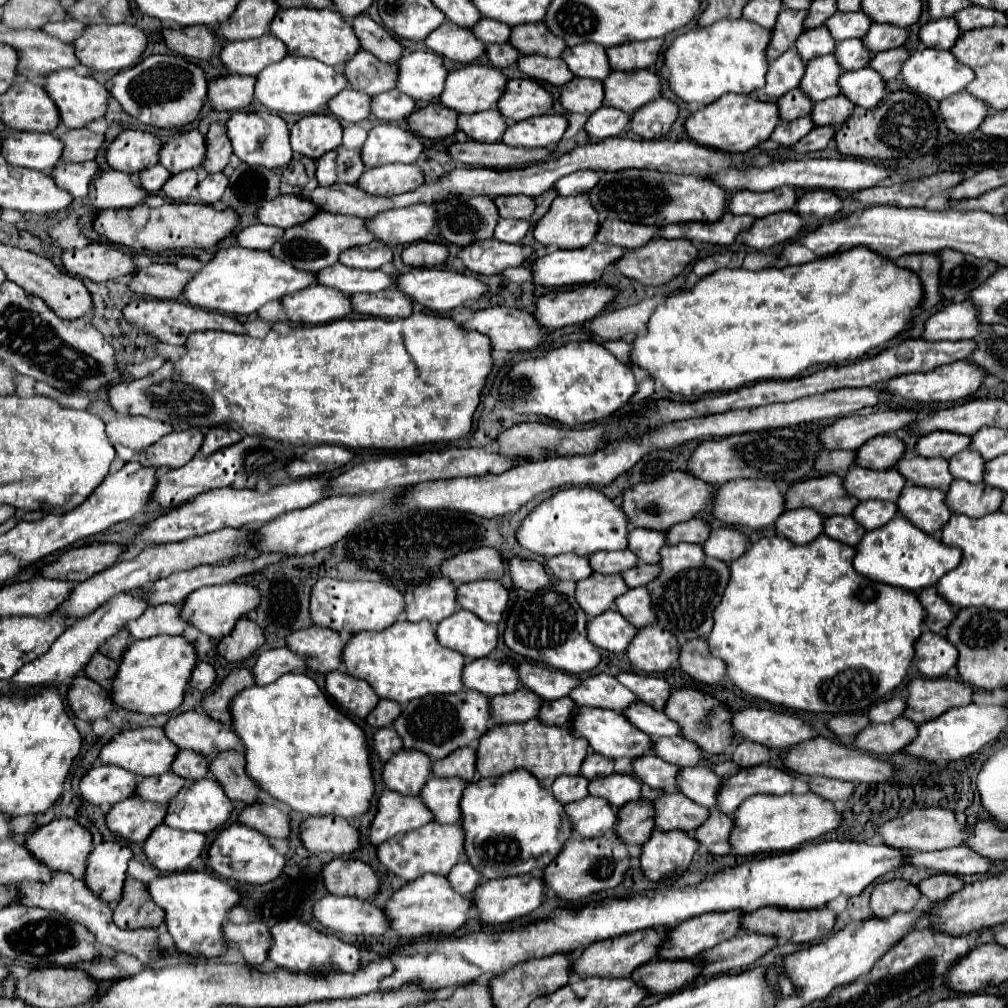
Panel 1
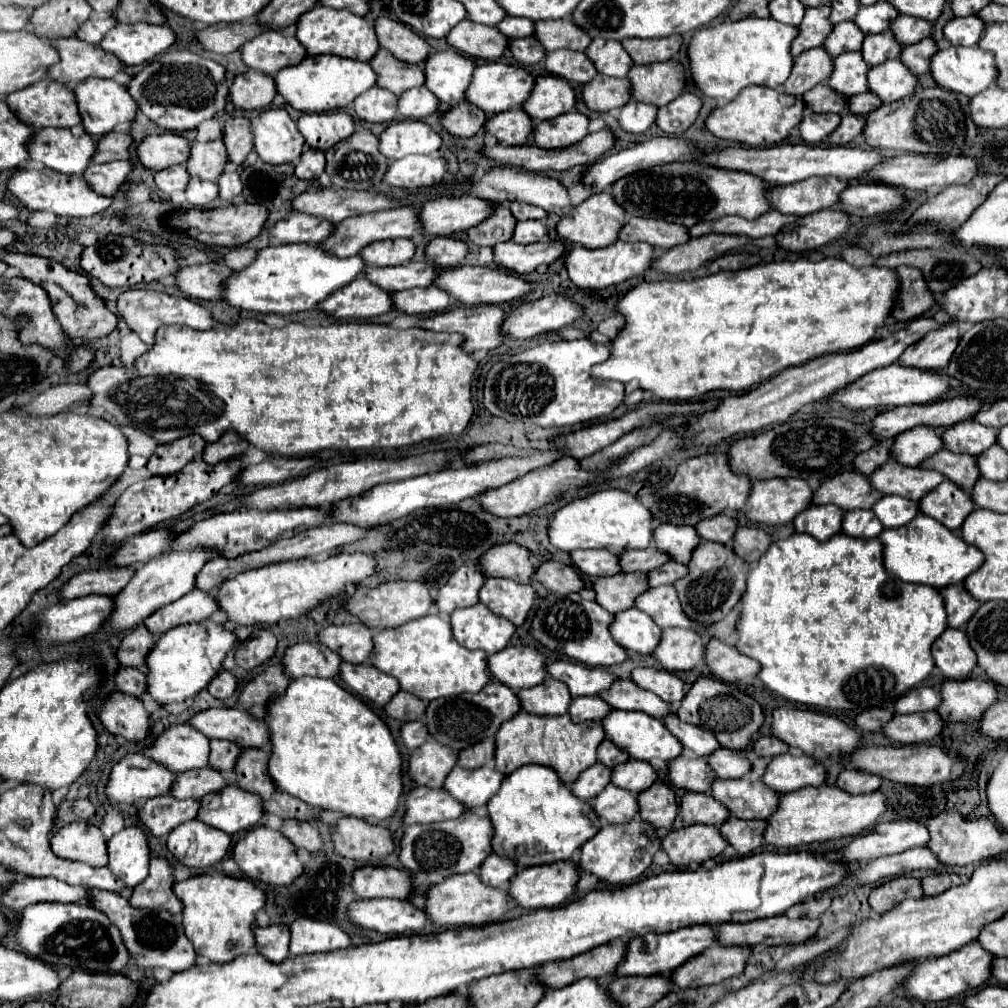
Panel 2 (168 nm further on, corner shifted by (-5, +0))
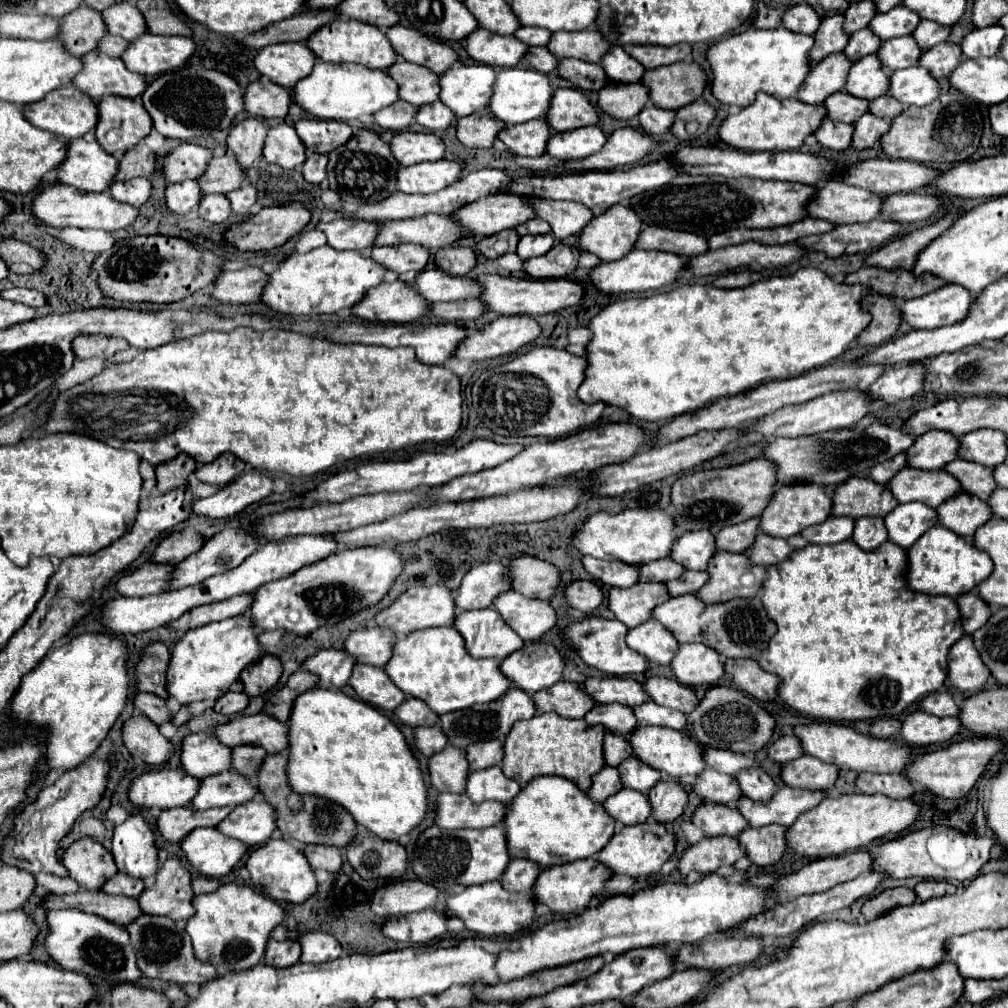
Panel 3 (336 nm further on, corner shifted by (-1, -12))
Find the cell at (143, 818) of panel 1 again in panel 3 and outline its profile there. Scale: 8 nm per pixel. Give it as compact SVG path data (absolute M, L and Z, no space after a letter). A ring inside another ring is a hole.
M188 806L172 808L158 816L158 830L166 840L182 842L192 830L200 826L218 826L230 812L232 808L212 808L206 812L194 812Z

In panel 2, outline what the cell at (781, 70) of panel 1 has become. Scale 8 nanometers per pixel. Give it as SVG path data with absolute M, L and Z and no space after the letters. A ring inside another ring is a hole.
M812 48L794 58L790 78L782 88L786 94L802 96L802 92L808 92L816 84L828 82L830 72L832 72L832 56L828 56L824 48Z

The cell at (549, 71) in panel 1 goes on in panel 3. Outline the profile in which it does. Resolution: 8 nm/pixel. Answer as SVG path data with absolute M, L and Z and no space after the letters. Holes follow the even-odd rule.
M576 58L560 60L558 72L584 92L594 92L594 90L598 92L608 84L608 76L604 74L604 68L600 64L582 62Z

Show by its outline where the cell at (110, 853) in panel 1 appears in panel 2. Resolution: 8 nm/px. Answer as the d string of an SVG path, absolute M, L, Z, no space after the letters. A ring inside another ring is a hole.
M140 826L124 828L108 840L108 868L116 880L122 880L126 888L138 886L148 876L150 850L146 834Z

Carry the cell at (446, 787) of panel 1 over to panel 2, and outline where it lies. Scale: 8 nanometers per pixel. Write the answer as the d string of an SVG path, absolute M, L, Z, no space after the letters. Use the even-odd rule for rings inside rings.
M454 766L450 776L444 780L444 790L458 802L464 804L466 812L474 812L478 806L484 806L502 784L502 774L490 766L476 770L464 770Z

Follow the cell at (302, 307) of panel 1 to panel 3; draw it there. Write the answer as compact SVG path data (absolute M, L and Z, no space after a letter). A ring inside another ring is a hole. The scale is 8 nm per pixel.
M406 280L384 282L372 288L362 302L352 308L352 314L368 320L368 322L416 322L430 312L430 302L422 298L412 284Z

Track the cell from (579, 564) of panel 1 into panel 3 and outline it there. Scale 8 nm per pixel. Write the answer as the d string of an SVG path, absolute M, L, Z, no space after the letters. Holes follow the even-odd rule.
M584 556L584 568L588 570L588 574L592 574L592 578L600 584L610 584L610 586L618 586L618 588L628 588L632 584L638 582L638 568L630 566L630 564L622 564L622 562L608 562L608 560L598 560L592 556Z

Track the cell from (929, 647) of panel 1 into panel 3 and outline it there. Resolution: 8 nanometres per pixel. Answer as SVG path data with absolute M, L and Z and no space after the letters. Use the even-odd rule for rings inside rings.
M970 636L958 640L948 654L948 678L952 686L966 692L980 692L990 678L990 670L978 656Z

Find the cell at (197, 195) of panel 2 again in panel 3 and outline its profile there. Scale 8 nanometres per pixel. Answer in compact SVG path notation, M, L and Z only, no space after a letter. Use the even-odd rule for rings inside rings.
M206 194L200 202L198 214L200 214L200 218L204 218L208 222L216 222L216 224L226 222L232 216L230 200L224 194Z

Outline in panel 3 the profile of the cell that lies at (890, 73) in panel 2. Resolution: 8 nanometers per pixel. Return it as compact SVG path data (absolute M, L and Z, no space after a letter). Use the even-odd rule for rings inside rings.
M922 66L904 68L890 76L890 96L904 106L926 106L940 96L940 84Z

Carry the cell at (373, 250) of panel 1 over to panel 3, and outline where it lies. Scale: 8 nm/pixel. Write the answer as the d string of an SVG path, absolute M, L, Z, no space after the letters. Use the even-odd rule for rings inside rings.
M398 244L398 246L374 246L372 258L384 264L388 270L404 276L408 272L422 272L428 264L430 250L418 244Z

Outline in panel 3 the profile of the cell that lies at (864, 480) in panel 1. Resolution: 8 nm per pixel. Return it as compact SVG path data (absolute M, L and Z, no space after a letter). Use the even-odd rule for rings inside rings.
M902 468L892 478L890 490L898 502L918 500L932 508L938 508L944 500L952 498L960 490L960 484L946 470Z

